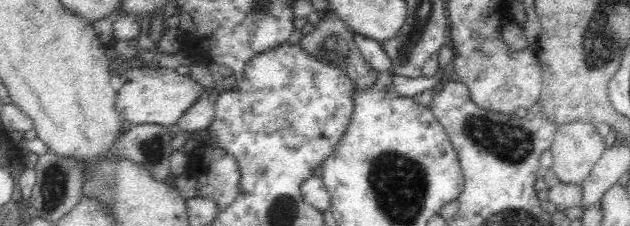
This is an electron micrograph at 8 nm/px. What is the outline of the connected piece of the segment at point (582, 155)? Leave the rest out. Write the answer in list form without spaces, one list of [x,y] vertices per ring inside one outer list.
[[[575,120],[565,125],[557,126],[555,141],[551,145],[552,167],[559,181],[567,184],[581,184],[586,180],[594,165],[606,151],[604,136],[598,132],[598,126],[586,121]]]

